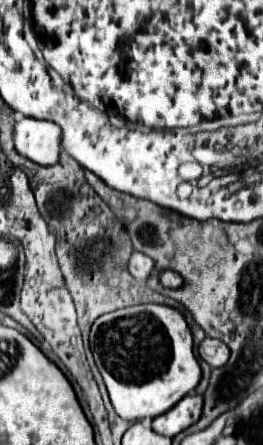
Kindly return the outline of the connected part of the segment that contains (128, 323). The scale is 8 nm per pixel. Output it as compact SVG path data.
M138 304L122 310L114 310L98 318L90 330L90 348L96 360L96 366L106 382L112 406L118 416L126 420L144 420L156 418L168 412L182 396L192 392L200 378L202 370L194 356L192 330L180 310L162 306L162 304Z

